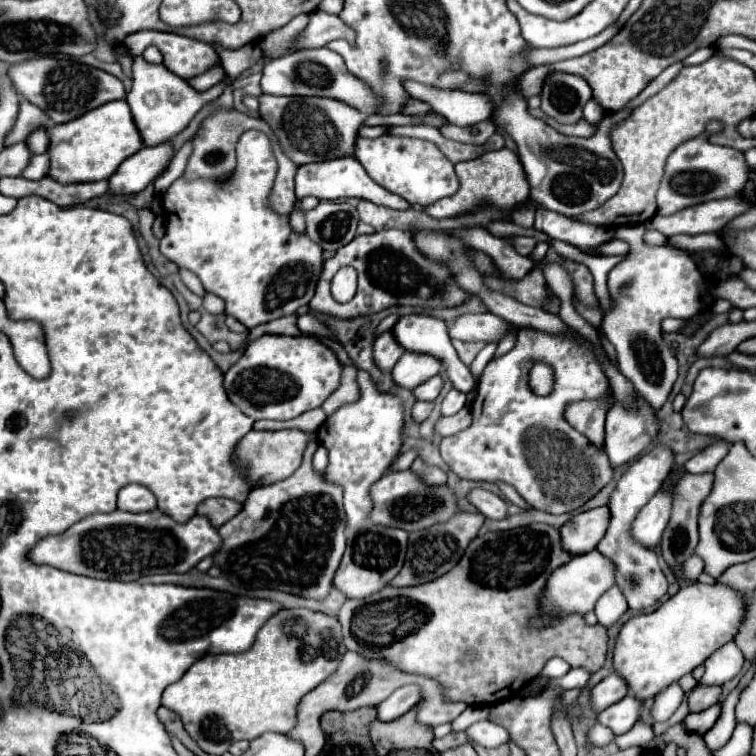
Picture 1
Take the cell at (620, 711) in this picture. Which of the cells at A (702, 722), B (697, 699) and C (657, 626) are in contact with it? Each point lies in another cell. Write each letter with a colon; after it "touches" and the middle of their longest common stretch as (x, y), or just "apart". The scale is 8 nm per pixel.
A: apart
B: apart
C: touches (636, 697)

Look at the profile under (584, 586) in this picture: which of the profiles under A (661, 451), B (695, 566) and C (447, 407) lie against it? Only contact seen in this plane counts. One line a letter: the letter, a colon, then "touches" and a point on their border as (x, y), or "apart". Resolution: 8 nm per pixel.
A: touches (610, 562)
B: apart
C: apart

